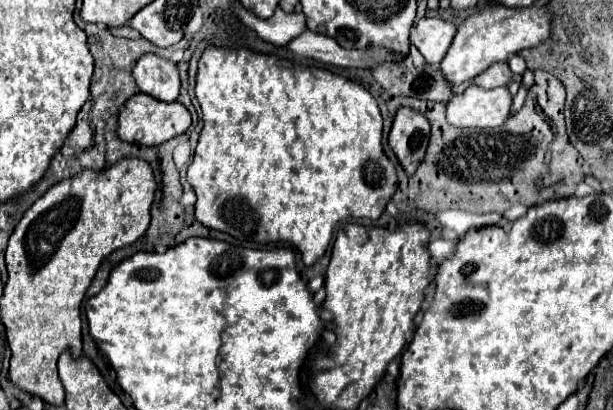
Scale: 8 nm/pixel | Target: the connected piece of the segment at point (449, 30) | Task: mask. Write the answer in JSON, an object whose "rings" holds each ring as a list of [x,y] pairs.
{"rings":[[[424,17],[416,23],[416,33],[412,35],[412,43],[424,55],[426,63],[436,67],[440,59],[444,59],[454,35],[456,35],[456,27],[452,23],[442,21],[438,17],[434,19]]]}

